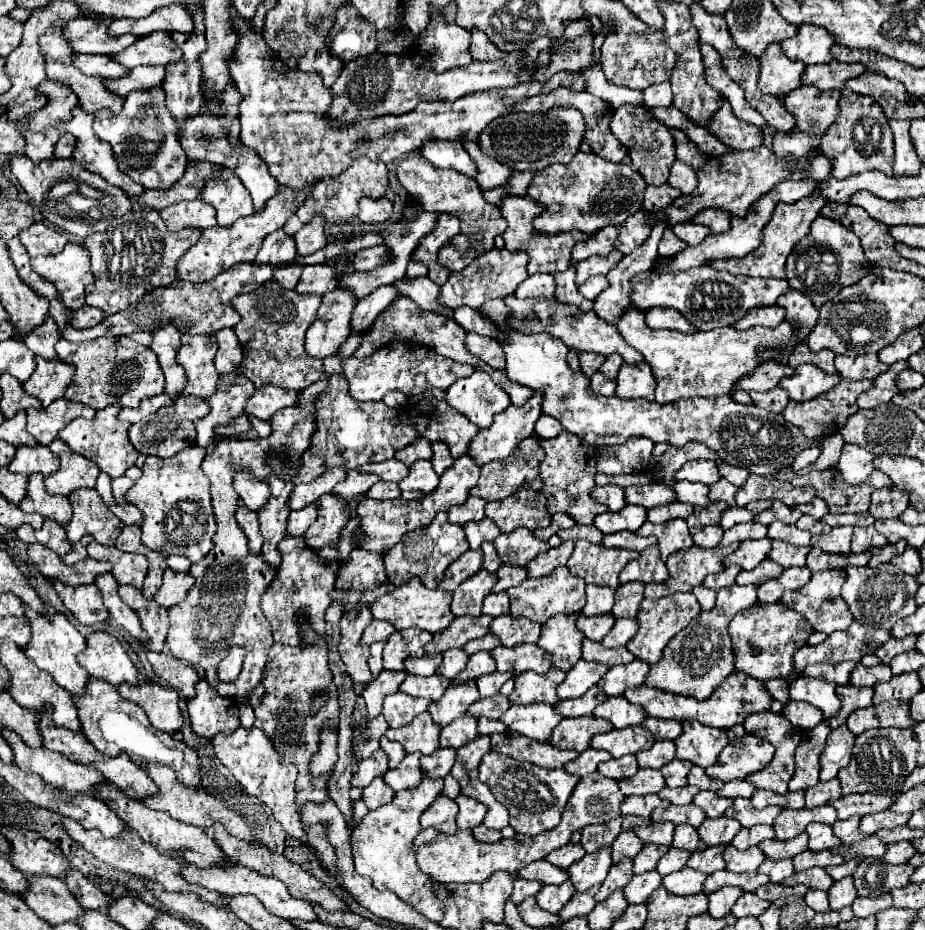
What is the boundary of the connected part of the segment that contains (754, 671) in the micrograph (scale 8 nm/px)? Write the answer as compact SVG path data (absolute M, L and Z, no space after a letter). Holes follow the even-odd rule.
M755 603L747 611L739 611L729 623L729 633L735 651L735 669L751 675L757 681L785 679L793 671L793 653L803 647L813 633L813 627L793 609L783 603ZM751 647L761 647L761 655L753 655Z

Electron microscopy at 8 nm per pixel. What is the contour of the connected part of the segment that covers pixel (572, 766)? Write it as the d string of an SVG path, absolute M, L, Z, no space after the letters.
M589 747L587 751L579 753L577 759L573 759L571 763L567 763L563 769L567 769L569 773L575 773L575 775L579 775L579 777L585 777L585 775L593 773L599 763L609 761L609 759L611 759L611 753L599 751L599 749L591 749L591 747Z

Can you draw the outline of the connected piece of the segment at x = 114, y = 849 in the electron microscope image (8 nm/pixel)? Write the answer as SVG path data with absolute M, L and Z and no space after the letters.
M63 817L63 827L65 827L65 831L67 831L77 843L81 843L89 853L93 853L97 859L101 859L101 861L105 861L105 863L109 863L109 865L113 865L113 867L117 867L117 869L121 869L121 871L133 873L133 875L137 875L137 877L149 877L151 881L161 883L167 891L197 893L201 901L207 901L207 903L211 903L211 905L215 905L215 907L219 907L219 909L229 909L229 907L223 903L223 895L221 895L219 891L207 891L205 887L195 887L195 885L187 883L187 881L181 877L181 873L179 873L179 863L177 863L175 859L171 859L171 857L159 855L157 849L155 849L153 845L141 841L139 835L137 835L133 829L123 831L117 838L107 839L103 837L101 833L97 833L95 829L87 831L87 829L83 829L79 823L75 823L75 821L71 821L71 819L65 819L65 817Z

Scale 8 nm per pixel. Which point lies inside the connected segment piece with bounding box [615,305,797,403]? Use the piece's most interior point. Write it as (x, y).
(704, 363)

